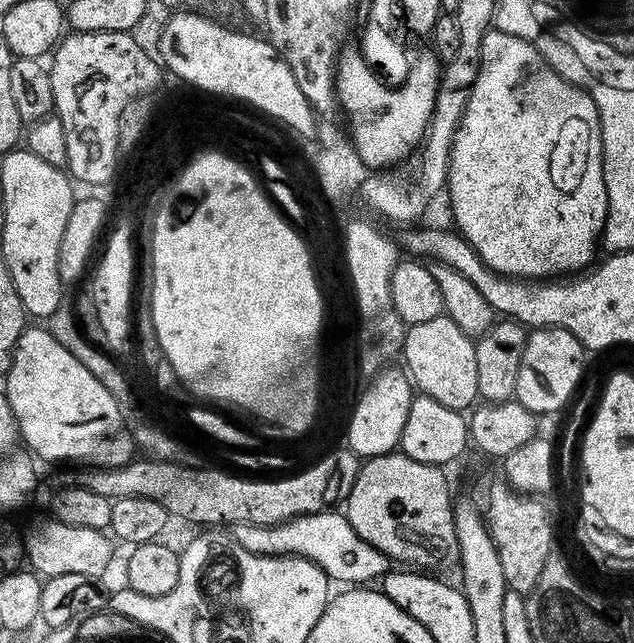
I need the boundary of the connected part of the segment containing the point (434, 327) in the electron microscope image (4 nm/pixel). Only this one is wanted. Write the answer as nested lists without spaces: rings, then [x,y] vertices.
[[[442,314],[438,318],[430,318],[430,322],[418,322],[411,325],[404,334],[403,356],[403,367],[417,393],[434,398],[434,402],[440,402],[442,406],[458,413],[471,409],[477,403],[478,358],[476,357],[476,345],[462,330],[458,330],[458,324],[448,315]]]

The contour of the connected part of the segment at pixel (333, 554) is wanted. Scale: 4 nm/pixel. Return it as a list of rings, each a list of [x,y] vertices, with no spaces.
[[[336,510],[305,512],[290,520],[282,520],[279,524],[240,522],[235,525],[235,543],[259,556],[304,556],[316,563],[329,581],[341,580],[344,586],[368,586],[387,576],[390,571],[389,553],[363,540],[354,526],[350,526],[343,511],[332,511]]]

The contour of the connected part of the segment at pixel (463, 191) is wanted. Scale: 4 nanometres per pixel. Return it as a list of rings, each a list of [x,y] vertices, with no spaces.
[[[490,30],[482,38],[480,69],[467,94],[465,110],[453,136],[446,185],[448,204],[452,207],[454,222],[452,224],[456,232],[463,236],[466,243],[477,252],[486,267],[499,275],[516,277],[520,280],[546,280],[583,272],[597,259],[596,244],[598,248],[604,234],[604,223],[608,217],[608,195],[604,181],[604,143],[600,133],[600,115],[590,92],[582,91],[579,84],[572,84],[556,73],[544,61],[544,55],[533,41],[521,40],[518,36],[511,36],[509,32]]]

